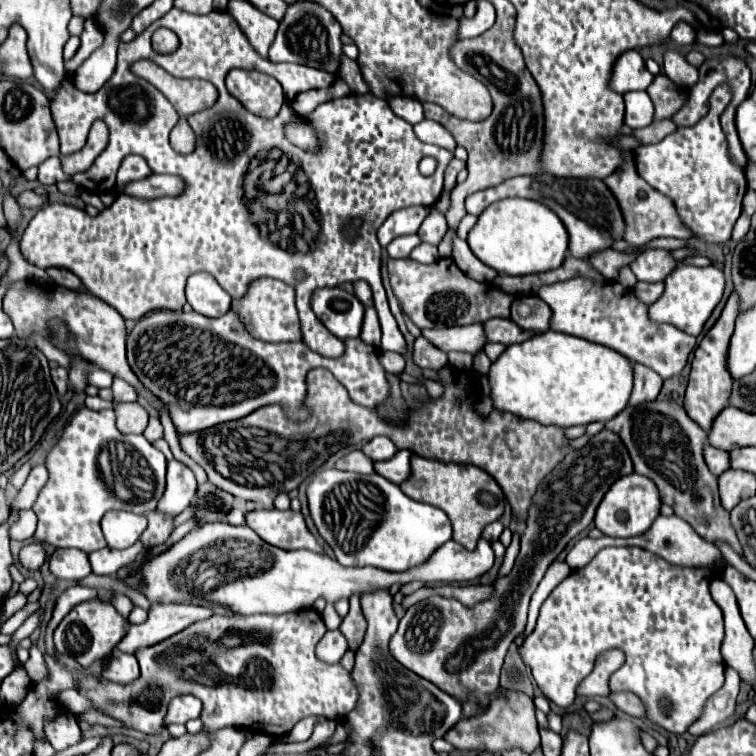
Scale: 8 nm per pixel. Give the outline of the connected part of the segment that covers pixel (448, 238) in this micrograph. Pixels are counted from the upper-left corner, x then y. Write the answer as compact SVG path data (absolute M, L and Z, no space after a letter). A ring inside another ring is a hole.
M449 228L449 230L447 230L447 234L443 236L441 244L437 246L437 248L439 248L439 256L441 256L441 258L451 258L451 252L453 252L453 238L455 238L455 230L453 230L453 228Z

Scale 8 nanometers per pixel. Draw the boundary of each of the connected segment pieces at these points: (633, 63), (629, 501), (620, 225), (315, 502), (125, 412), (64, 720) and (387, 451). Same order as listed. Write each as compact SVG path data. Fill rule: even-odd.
M629 50L615 60L609 78L609 88L617 94L625 94L631 90L647 90L651 82L653 74L645 68L645 62L639 52Z
M633 472L631 476L619 478L609 490L607 496L601 500L595 516L595 526L605 534L605 536L619 536L619 538L629 538L629 536L639 536L651 528L655 518L661 514L661 496L659 490L655 488L655 482L651 482L647 476L641 476Z
M551 174L543 176L517 176L511 180L505 180L503 184L495 188L487 188L483 192L475 192L467 196L465 210L467 214L479 216L487 206L491 206L497 200L503 198L531 198L539 200L543 204L549 204L549 208L563 220L569 236L571 236L571 256L579 260L589 260L593 254L609 250L613 242L623 240L625 234L625 218L619 208L617 198L607 188L603 180L591 180L591 192L589 192L589 180L587 178L555 178Z
M343 470L317 472L307 488L309 510L319 534L333 548L337 562L343 566L375 566L387 572L405 572L427 562L437 548L453 538L451 522L447 514L431 504L415 502L401 492L401 488L379 474L355 474Z
M119 402L115 404L117 428L123 434L143 434L147 428L147 410L139 402Z
M69 710L63 712L63 716L59 716L59 720L51 724L51 728L47 728L47 740L51 740L51 746L59 752L73 744L79 744L83 736L81 736L77 718Z
M377 436L373 438L371 442L367 442L363 448L361 448L367 456L371 456L371 460L391 460L397 452L395 444L387 438L387 436Z

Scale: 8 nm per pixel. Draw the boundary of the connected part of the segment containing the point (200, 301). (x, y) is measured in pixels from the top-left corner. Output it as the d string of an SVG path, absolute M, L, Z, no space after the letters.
M195 272L187 280L187 302L195 312L217 318L231 306L231 296L219 286L219 282L207 272Z

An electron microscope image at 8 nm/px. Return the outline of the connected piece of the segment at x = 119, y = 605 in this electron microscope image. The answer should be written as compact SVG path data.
M115 594L115 596L111 598L111 604L113 604L123 616L129 616L129 612L131 612L131 608L133 608L133 602L131 602L127 596L123 596L123 594Z

